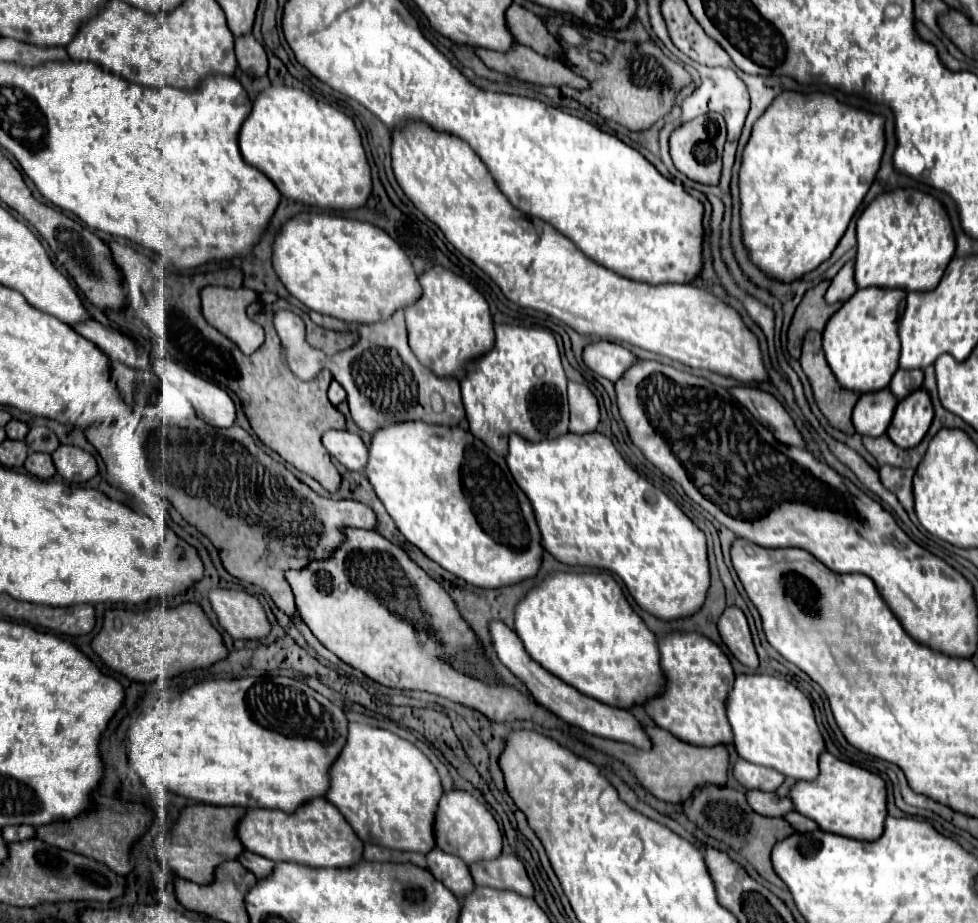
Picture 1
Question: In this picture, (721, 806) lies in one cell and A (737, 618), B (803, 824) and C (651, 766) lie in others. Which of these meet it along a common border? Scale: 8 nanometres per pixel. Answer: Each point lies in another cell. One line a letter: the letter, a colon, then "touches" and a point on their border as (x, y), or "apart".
A: apart
B: touches (790, 824)
C: touches (701, 786)

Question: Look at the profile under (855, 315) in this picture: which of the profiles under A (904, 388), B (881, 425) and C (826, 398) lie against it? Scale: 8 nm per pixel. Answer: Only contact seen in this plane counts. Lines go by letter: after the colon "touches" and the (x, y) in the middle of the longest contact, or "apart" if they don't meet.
A: touches (892, 377)
B: touches (875, 390)
C: touches (831, 368)

